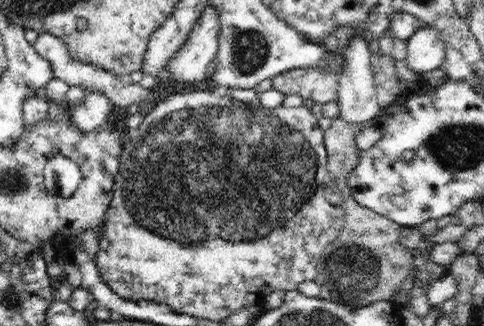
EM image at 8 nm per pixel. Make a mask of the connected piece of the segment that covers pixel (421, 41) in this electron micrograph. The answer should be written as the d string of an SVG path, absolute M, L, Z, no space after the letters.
M424 24L411 38L406 39L408 68L422 77L445 63L446 51L441 34Z

